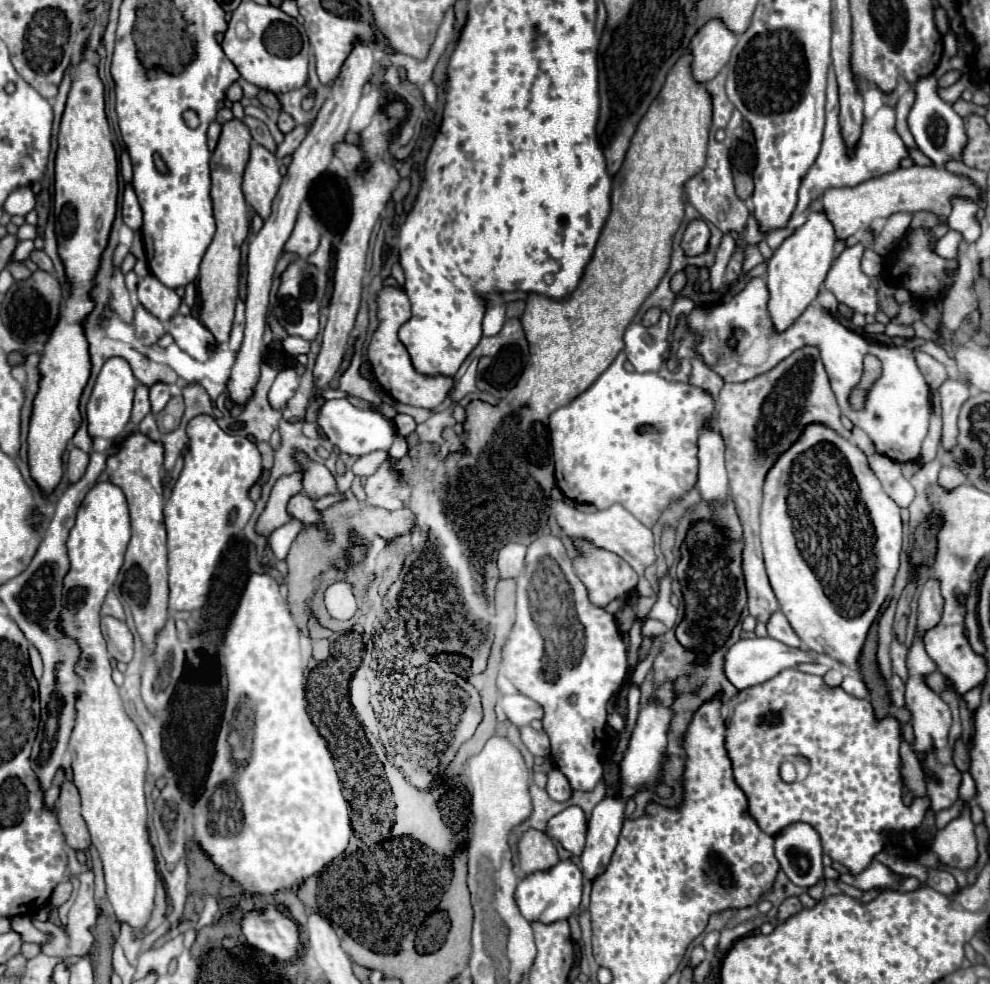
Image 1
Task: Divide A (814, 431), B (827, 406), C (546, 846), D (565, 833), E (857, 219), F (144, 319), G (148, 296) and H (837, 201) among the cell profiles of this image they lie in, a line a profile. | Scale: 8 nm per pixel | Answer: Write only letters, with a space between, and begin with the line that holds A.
A
B
C
D
E H
F
G

